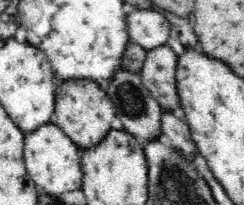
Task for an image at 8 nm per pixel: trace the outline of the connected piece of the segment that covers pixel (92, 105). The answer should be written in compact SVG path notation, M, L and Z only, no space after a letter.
M70 80L70 82L58 83L56 91L53 121L55 125L70 140L73 140L80 150L90 150L98 146L106 138L106 134L112 130L110 124L115 116L115 110L106 89L89 80Z

